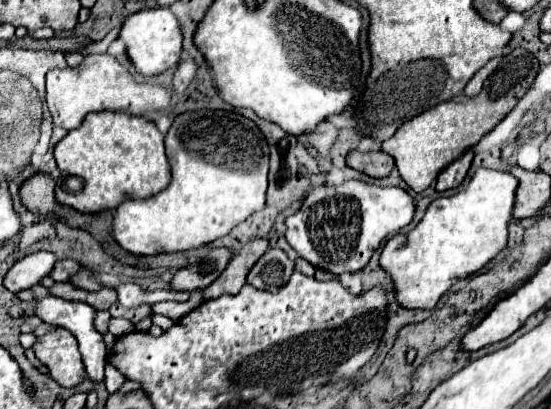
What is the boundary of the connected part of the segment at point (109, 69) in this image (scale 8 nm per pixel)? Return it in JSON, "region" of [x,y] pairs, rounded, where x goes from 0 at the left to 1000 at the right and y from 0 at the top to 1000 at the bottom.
{"region":[[[158,132],[154,147],[136,166],[89,171],[85,176],[85,259],[96,284],[96,308],[136,318],[151,303],[165,274],[230,274],[278,293],[281,274],[299,274],[310,259],[314,225],[289,205],[252,205],[241,196],[234,171],[220,161],[198,132]]]}

